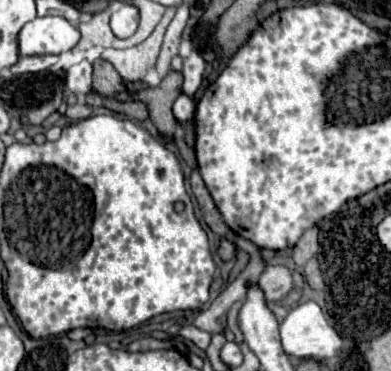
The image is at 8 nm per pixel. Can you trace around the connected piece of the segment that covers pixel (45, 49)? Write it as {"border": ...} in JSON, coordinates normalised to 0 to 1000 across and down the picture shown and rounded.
{"border":[[[153,43],[87,49],[46,86],[46,140],[51,151],[153,146],[184,135],[199,108],[205,86],[174,54]]]}

